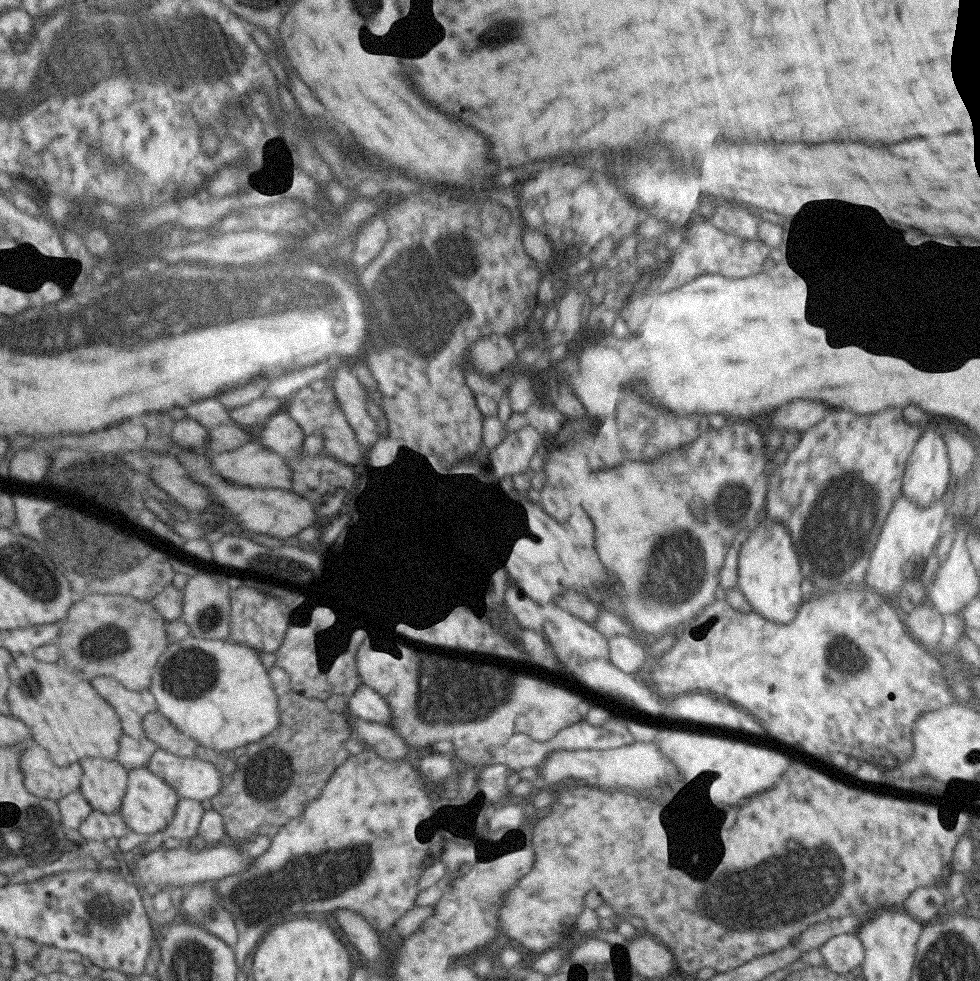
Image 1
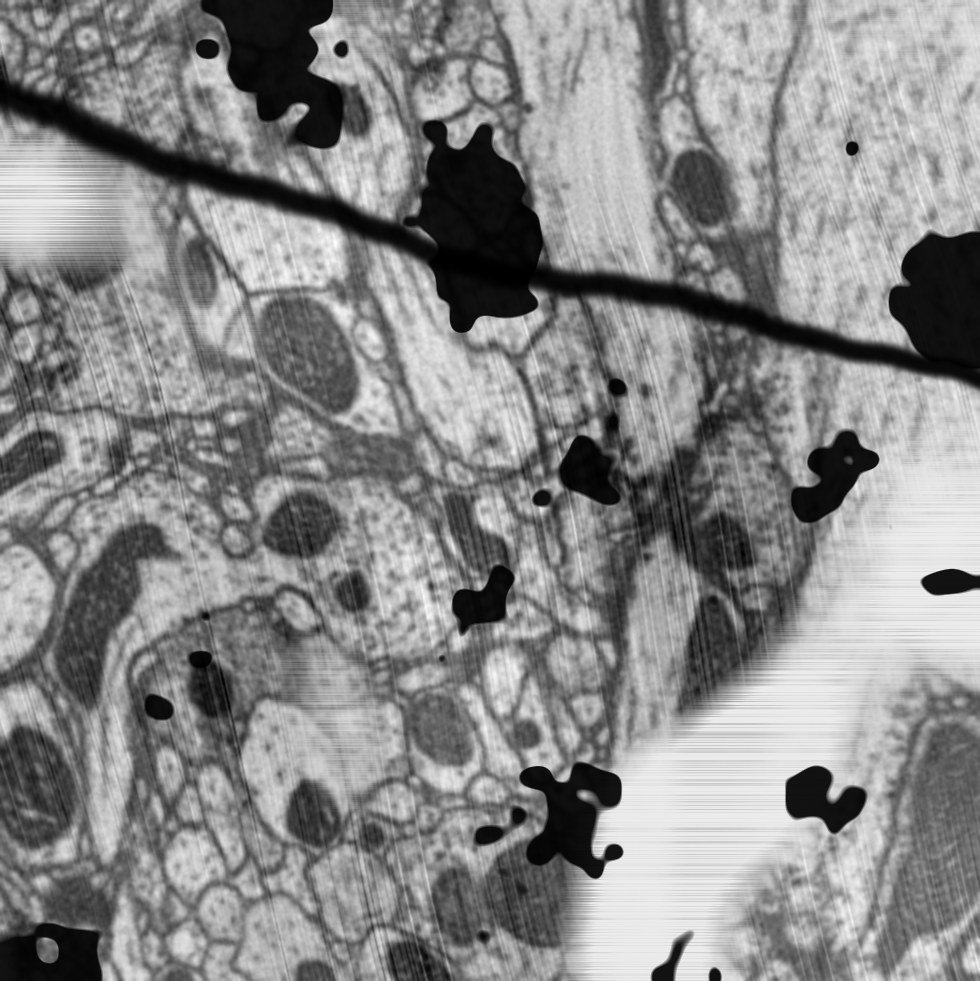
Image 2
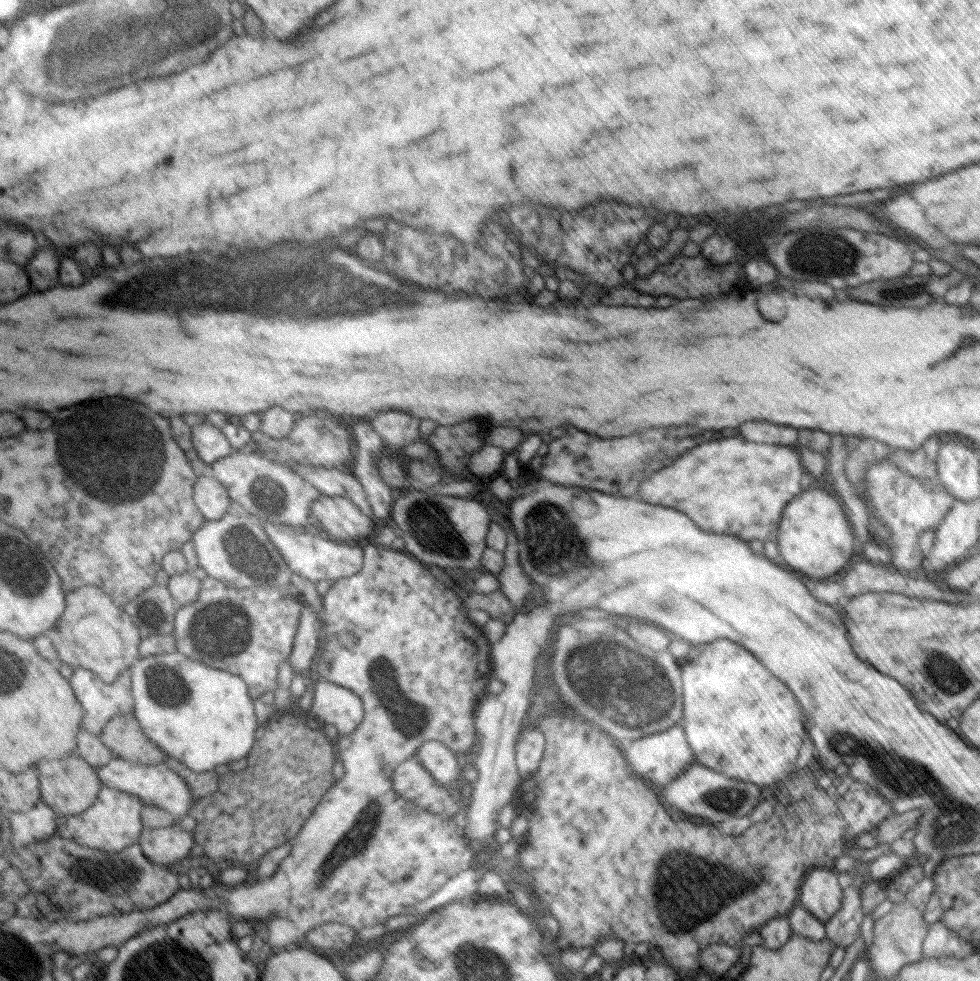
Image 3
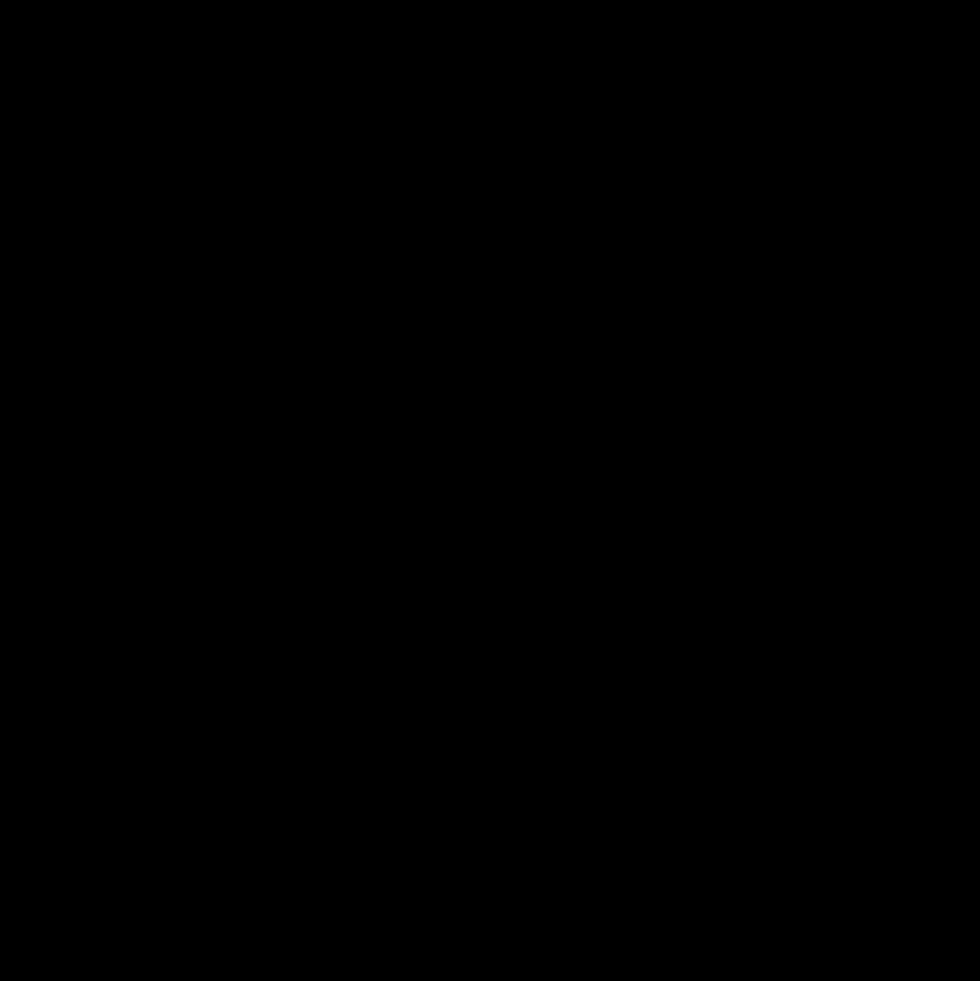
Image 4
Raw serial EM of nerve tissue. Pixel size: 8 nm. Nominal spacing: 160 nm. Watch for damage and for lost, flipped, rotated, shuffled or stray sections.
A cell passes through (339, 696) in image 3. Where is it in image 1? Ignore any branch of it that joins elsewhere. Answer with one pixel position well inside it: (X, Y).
(365, 702)

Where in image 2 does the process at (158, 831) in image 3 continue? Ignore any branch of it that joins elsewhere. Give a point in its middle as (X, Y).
(169, 770)

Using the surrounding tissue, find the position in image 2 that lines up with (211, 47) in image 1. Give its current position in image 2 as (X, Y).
(940, 744)

